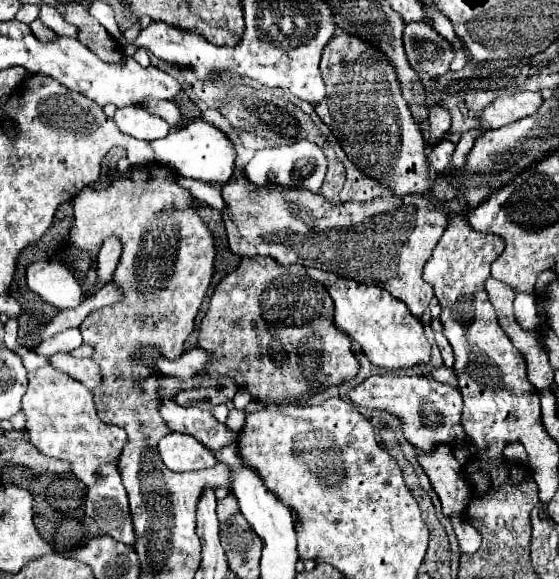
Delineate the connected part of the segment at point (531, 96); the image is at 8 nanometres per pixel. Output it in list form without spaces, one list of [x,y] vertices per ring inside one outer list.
[[[517,92],[511,96],[499,96],[477,116],[477,120],[481,120],[485,128],[501,128],[535,114],[541,102],[543,98],[539,92]]]

